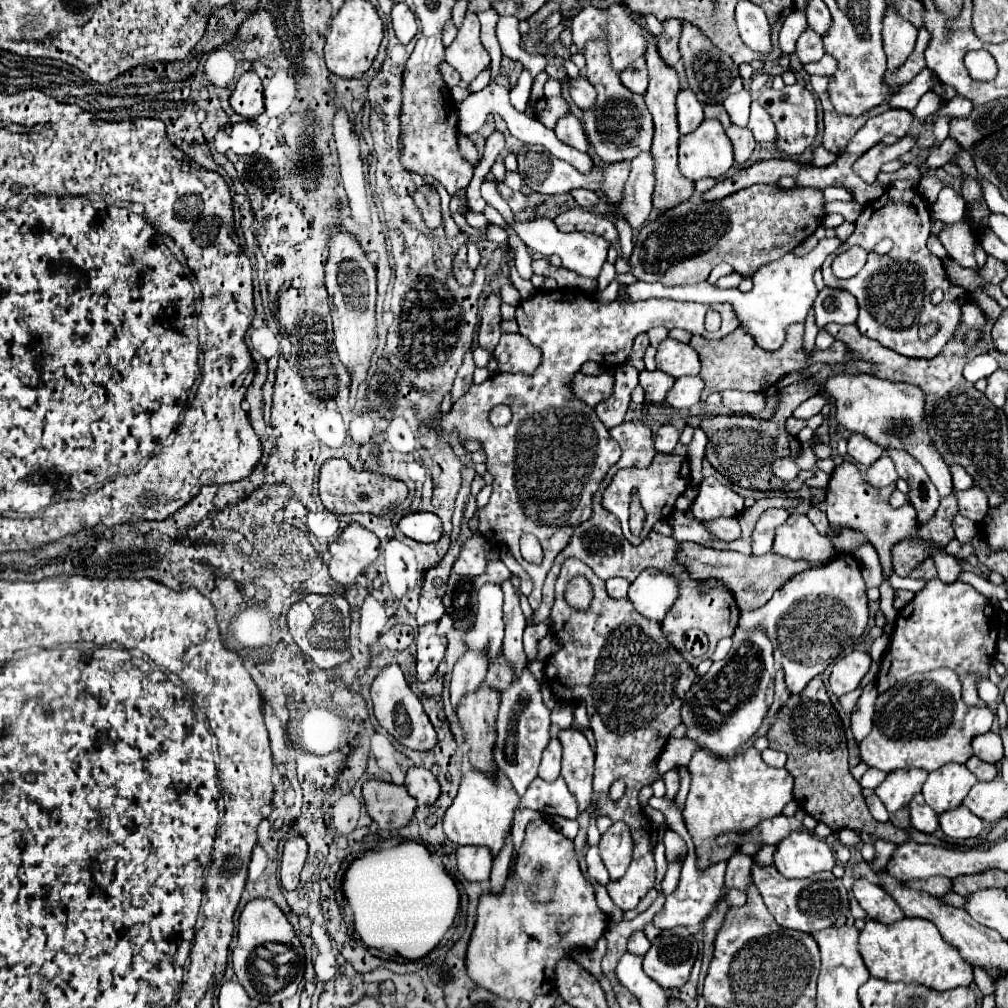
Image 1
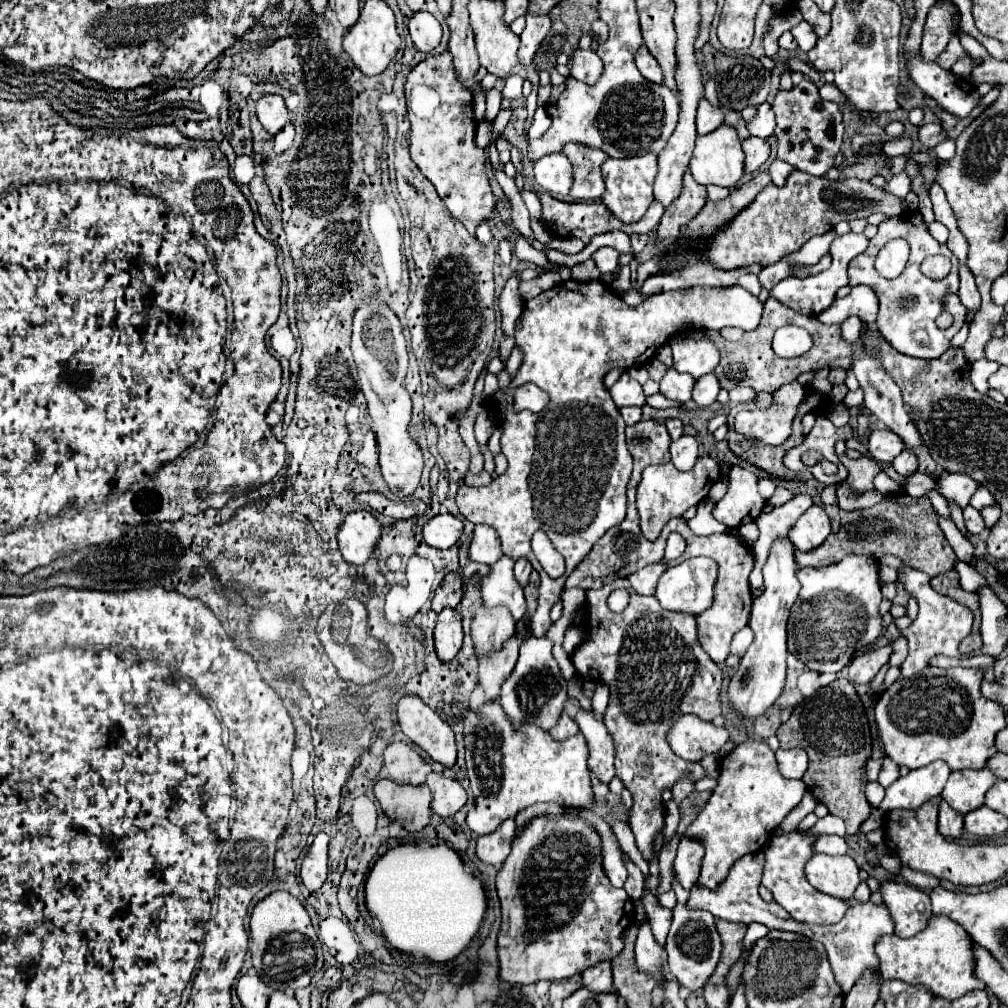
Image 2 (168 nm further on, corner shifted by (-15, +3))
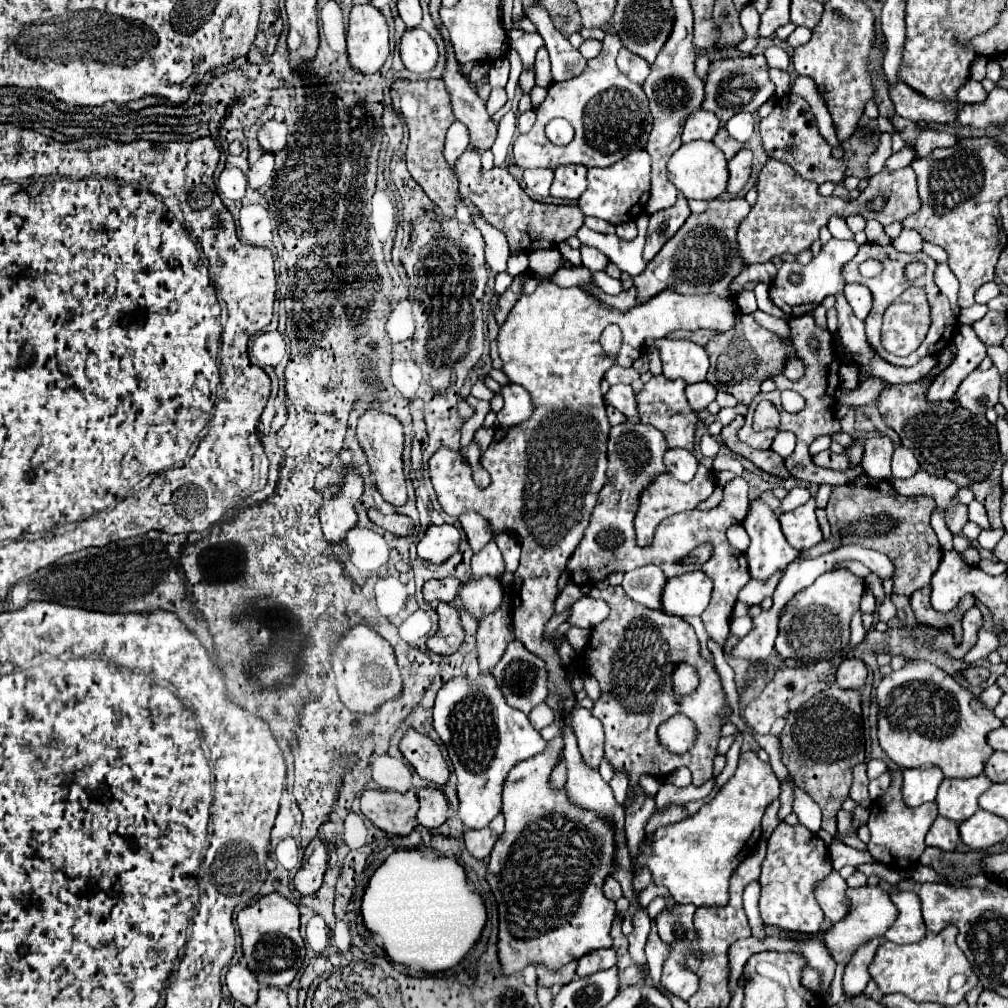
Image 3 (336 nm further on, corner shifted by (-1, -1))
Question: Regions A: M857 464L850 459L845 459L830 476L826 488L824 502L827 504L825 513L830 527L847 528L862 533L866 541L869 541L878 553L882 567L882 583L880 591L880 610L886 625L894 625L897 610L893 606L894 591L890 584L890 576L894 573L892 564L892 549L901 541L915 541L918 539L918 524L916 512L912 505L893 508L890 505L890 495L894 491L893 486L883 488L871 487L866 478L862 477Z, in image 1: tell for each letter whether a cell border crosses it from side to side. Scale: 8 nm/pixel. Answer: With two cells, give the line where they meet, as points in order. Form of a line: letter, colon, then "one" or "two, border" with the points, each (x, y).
A: one

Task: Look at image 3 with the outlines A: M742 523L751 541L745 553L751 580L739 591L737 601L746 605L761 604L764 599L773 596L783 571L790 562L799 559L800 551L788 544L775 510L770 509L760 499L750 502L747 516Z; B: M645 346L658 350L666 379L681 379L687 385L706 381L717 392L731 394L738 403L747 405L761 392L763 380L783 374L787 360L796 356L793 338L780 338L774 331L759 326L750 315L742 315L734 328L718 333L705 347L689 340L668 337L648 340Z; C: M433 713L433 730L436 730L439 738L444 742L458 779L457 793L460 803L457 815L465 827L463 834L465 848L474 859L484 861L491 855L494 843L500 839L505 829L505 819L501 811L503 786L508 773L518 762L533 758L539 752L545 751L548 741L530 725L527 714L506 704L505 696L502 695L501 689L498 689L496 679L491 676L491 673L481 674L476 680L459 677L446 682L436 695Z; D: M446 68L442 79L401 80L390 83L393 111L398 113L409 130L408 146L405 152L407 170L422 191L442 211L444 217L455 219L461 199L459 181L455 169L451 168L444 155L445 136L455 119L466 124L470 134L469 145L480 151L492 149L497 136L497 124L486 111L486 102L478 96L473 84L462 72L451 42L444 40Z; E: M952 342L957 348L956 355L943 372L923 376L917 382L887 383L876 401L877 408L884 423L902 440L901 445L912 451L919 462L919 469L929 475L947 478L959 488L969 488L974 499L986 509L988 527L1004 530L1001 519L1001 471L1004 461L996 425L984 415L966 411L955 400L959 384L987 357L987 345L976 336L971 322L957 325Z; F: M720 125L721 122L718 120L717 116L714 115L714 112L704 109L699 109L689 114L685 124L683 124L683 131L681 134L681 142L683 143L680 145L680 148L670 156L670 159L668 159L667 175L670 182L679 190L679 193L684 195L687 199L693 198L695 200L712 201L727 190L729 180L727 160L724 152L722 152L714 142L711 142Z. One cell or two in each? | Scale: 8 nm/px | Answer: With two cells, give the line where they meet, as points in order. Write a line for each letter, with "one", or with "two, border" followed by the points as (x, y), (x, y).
A: two, border (782, 572), (777, 571), (766, 580), (751, 579)
B: two, border (705, 347), (704, 349), (708, 356), (708, 370), (704, 377), (705, 380)
C: two, border (501, 813), (498, 813), (484, 827), (465, 829)
D: two, border (441, 79), (447, 91), (451, 111), (455, 118)
E: two, border (934, 376), (927, 388), (926, 397), (935, 402), (942, 399), (954, 399)
F: two, border (710, 141), (694, 139), (683, 143)

